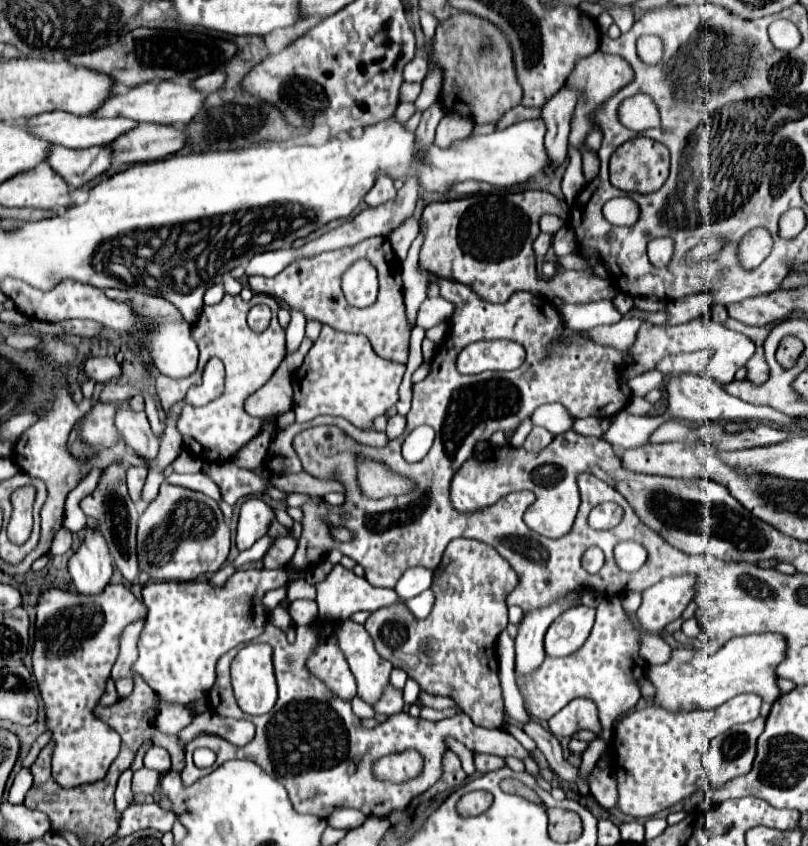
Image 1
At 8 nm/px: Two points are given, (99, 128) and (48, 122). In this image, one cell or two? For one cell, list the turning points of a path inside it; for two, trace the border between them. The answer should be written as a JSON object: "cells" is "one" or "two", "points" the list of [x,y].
{"cells":"one","points":[[73,127]]}

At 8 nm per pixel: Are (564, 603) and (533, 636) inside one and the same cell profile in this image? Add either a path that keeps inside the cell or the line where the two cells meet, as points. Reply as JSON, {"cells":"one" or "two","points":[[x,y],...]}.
{"cells":"one","points":[[538,630]]}

